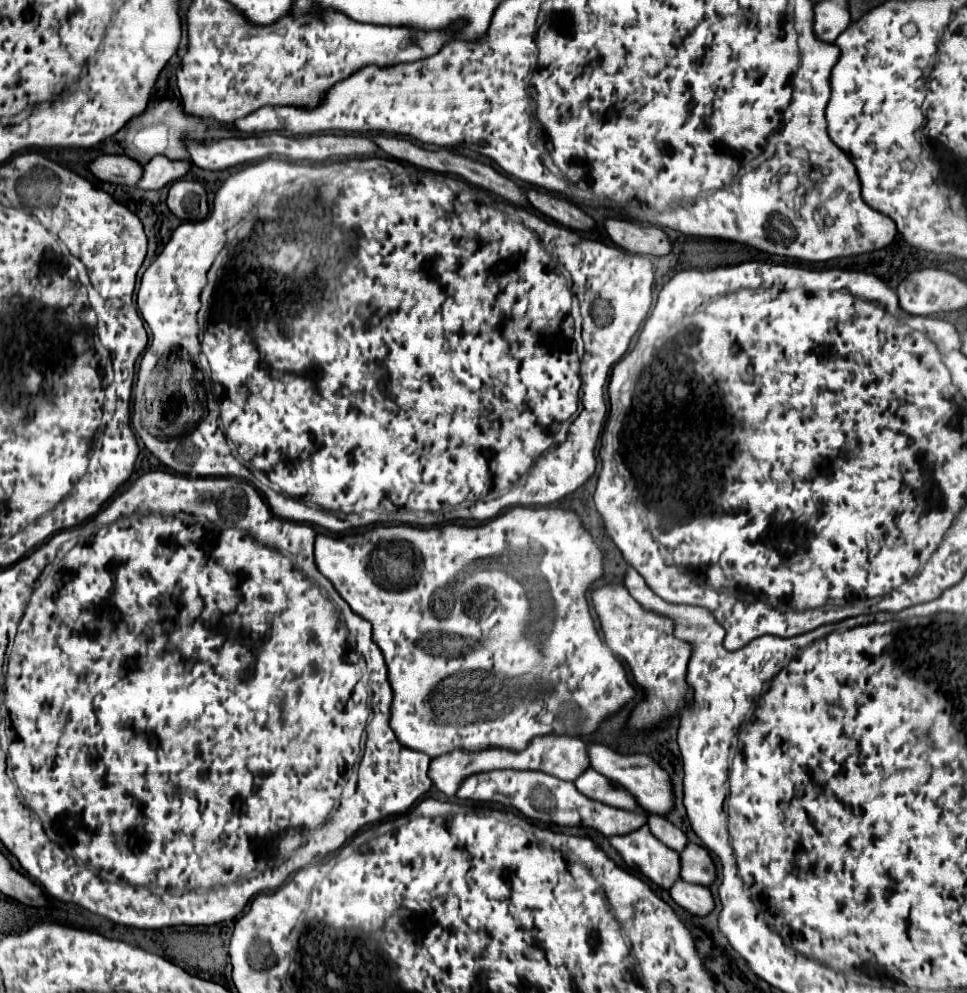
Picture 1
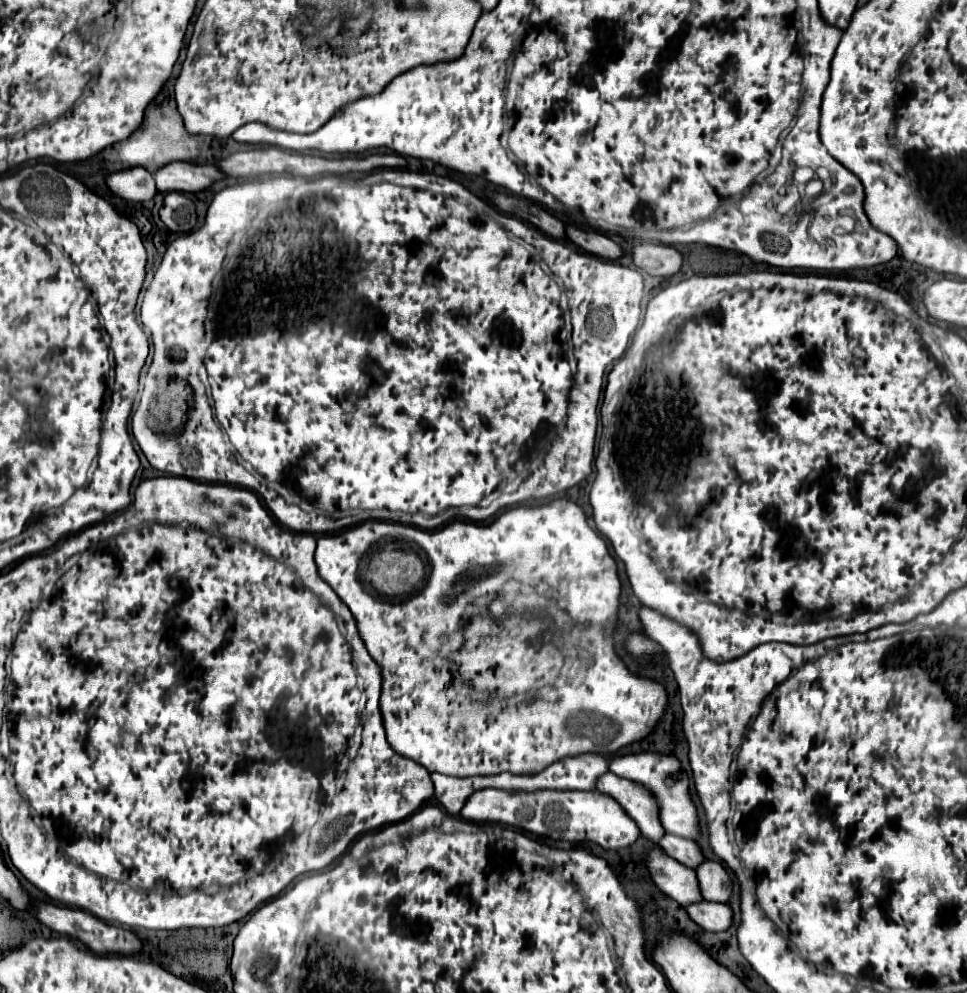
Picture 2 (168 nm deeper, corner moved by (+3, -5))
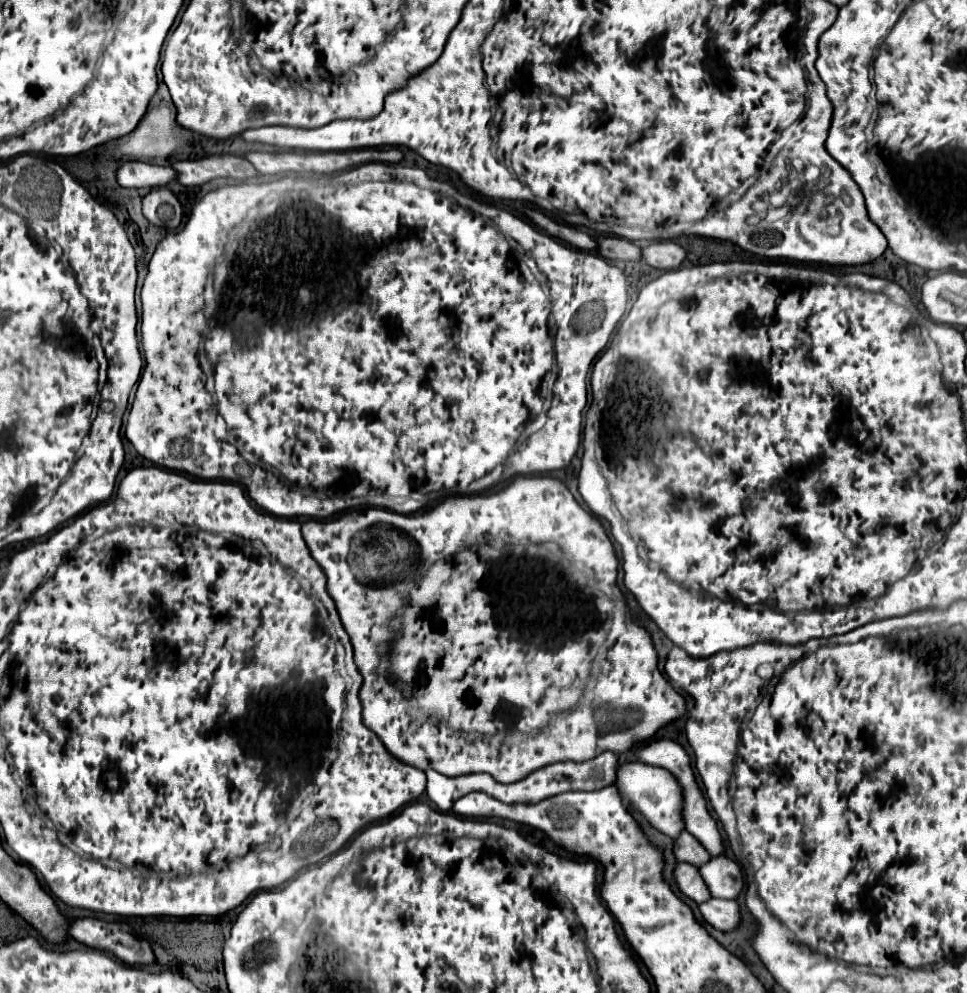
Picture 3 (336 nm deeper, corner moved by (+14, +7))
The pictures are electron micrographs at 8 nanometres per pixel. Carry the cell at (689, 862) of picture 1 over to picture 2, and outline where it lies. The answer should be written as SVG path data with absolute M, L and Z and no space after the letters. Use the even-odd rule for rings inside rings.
M704 861L696 869L698 881L700 881L700 891L706 901L716 901L716 903L728 903L732 897L732 877L724 869L722 863L718 861Z

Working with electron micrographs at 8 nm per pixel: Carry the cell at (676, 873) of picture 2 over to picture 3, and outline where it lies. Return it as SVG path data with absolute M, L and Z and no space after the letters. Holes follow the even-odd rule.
M677 863L675 869L673 869L673 879L675 879L679 891L683 895L687 895L689 899L693 899L695 903L707 901L711 897L709 891L705 889L703 881L701 881L699 869L691 863Z

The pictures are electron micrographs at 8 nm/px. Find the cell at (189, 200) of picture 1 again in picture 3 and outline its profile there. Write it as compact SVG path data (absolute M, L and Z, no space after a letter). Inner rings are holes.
M157 187L143 197L143 215L157 227L175 229L181 223L183 209L179 199L167 187Z

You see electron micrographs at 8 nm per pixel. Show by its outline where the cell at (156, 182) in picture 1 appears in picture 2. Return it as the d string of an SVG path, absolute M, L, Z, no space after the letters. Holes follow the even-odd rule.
M170 163L154 173L156 187L162 193L168 191L202 191L208 189L214 181L224 179L226 175L216 169L216 165L194 165L194 163Z

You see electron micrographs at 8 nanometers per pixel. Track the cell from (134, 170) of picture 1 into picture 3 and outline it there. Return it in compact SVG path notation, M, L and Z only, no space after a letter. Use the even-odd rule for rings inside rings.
M127 161L117 169L117 183L121 187L163 187L173 177L173 169L143 161Z

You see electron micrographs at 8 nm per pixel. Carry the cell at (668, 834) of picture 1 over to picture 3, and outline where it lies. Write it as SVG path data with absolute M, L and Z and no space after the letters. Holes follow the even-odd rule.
M681 831L681 835L673 841L673 853L675 853L677 861L685 861L685 863L691 863L695 867L703 865L711 857L705 851L705 847L687 831Z

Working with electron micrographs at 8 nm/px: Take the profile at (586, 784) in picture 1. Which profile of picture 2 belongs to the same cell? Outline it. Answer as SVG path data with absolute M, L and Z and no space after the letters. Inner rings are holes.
M606 773L598 779L598 791L612 795L622 809L636 821L642 835L654 843L666 833L660 825L660 809L656 809L656 801L652 801L652 793L644 789L644 785L636 785L634 781L624 781L614 773Z

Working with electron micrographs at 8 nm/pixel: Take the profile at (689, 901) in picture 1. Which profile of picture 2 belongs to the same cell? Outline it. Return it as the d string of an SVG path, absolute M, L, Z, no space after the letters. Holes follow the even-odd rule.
M700 901L694 905L686 907L688 915L706 931L712 933L720 933L720 931L728 931L732 927L732 919L734 919L734 911L730 905L724 903L710 903L710 901Z

